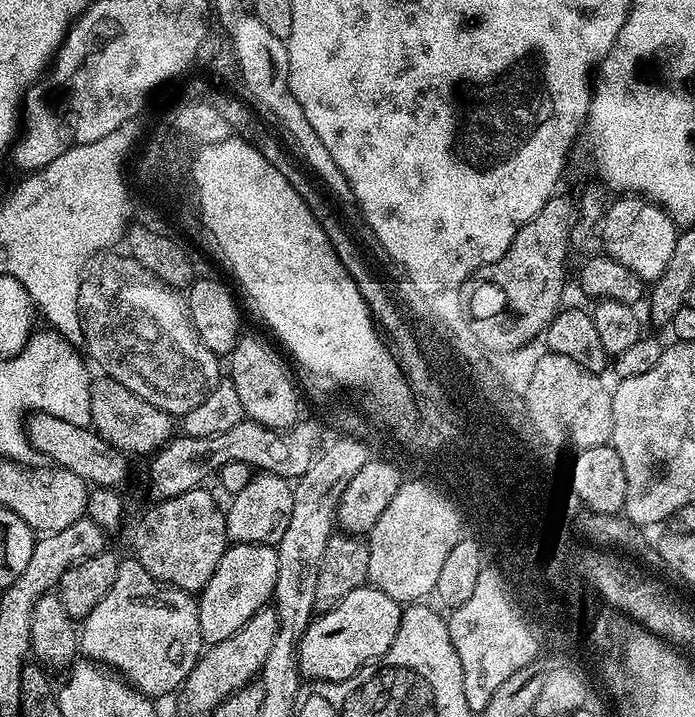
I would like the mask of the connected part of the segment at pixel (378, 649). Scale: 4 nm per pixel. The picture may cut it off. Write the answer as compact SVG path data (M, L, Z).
M371 586L355 588L353 592L346 594L346 598L342 598L342 602L338 602L338 606L334 606L328 612L319 613L309 624L306 634L300 639L298 649L301 677L308 680L345 680L365 666L379 661L396 640L400 629L401 611L402 605L394 598L390 598L390 594L382 594L382 590Z

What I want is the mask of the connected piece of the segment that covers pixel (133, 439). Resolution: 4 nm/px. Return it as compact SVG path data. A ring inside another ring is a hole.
M99 378L91 381L90 390L90 418L91 427L106 444L118 452L136 456L148 456L160 451L169 440L173 439L173 417L163 412L158 406L138 398L126 386L122 386L111 378Z

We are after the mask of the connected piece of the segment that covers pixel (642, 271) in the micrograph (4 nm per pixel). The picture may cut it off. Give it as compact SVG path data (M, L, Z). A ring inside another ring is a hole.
M624 194L607 205L604 219L599 223L600 240L604 243L603 255L622 262L626 270L634 270L645 282L656 281L670 266L678 235L678 225L668 217L668 212L659 204L645 200L639 194Z

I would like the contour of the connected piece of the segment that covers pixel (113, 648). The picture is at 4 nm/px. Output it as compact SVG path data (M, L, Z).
M135 558L121 559L114 586L106 590L106 596L98 602L98 606L94 606L94 610L90 610L88 616L83 617L78 628L78 648L87 659L123 676L137 692L149 698L164 696L172 691L175 693L200 661L203 644L198 626L197 597L181 588L161 584Z

